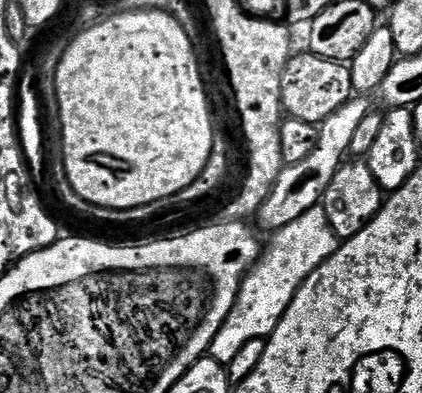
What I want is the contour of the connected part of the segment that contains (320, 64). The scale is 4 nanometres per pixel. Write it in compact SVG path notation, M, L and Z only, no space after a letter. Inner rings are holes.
M309 52L295 53L284 68L284 76L280 80L283 111L298 121L321 124L337 110L345 111L350 97L355 97L355 94L347 63L324 60Z

